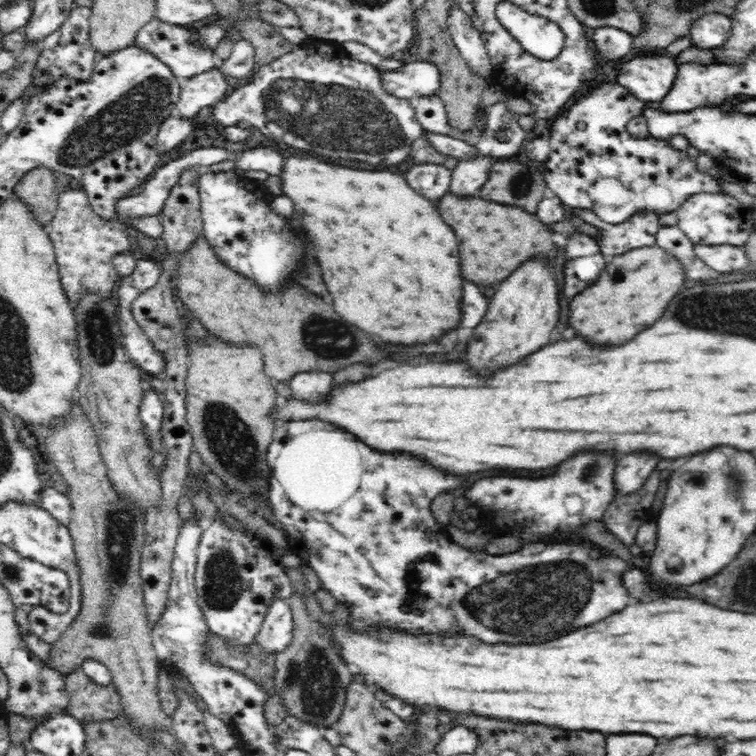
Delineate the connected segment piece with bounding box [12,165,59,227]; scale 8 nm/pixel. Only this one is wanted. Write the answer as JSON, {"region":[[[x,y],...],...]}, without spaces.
{"region":[[[42,165],[24,175],[13,190],[12,196],[21,198],[44,227],[48,227],[57,209],[59,188],[55,183],[52,169]]]}

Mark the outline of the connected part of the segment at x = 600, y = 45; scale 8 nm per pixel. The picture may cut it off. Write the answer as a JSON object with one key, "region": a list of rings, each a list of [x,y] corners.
{"region":[[[596,27],[592,29],[593,43],[597,47],[597,55],[602,60],[622,59],[631,48],[631,35],[614,27]]]}

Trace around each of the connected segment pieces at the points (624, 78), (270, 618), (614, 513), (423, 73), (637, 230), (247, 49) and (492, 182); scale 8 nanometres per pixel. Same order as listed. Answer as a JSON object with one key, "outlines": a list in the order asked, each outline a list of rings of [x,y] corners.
{"outlines":[[[[670,56],[666,58],[634,58],[620,70],[617,82],[620,87],[626,88],[636,99],[644,100],[646,103],[662,102],[672,91],[679,68],[679,64],[676,64]]],[[[274,599],[254,642],[269,654],[277,654],[283,650],[292,638],[292,614],[286,600]]],[[[654,472],[648,480],[630,495],[616,494],[600,518],[604,528],[620,543],[629,547],[637,542],[637,532],[644,521],[650,520],[656,490],[660,484],[660,472]]],[[[422,60],[405,61],[398,70],[380,73],[384,91],[402,100],[435,95],[440,88],[439,78],[438,65]]],[[[573,211],[598,229],[598,235],[593,236],[593,239],[607,259],[626,254],[634,248],[648,248],[657,244],[656,234],[662,224],[659,222],[659,216],[653,212],[638,212],[626,222],[610,224],[592,211]]],[[[244,39],[232,43],[232,50],[226,60],[218,66],[222,77],[242,79],[257,70],[255,48]]],[[[524,158],[517,161],[494,159],[489,164],[488,180],[476,196],[536,212],[538,200],[548,193],[540,165]]]]}

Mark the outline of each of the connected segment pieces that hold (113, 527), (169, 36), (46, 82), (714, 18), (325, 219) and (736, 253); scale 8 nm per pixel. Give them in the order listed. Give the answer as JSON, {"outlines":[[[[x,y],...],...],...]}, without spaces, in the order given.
{"outlines":[[[[84,411],[82,413],[76,422],[68,415],[61,423],[50,427],[45,440],[50,460],[68,484],[74,522],[69,522],[66,527],[74,542],[82,584],[81,612],[68,630],[50,643],[46,661],[64,676],[81,668],[85,660],[105,664],[113,675],[113,685],[124,710],[134,724],[144,732],[150,730],[152,724],[164,728],[171,724],[171,717],[166,716],[161,708],[157,674],[159,659],[151,642],[148,610],[143,600],[143,579],[139,572],[146,536],[146,509],[138,503],[134,505],[114,489],[101,459],[92,424]]],[[[154,18],[140,28],[140,32],[138,32],[134,44],[148,49],[148,51],[152,52],[154,57],[158,57],[160,62],[164,62],[168,65],[176,77],[184,81],[217,68],[214,55],[211,54],[210,50],[197,50],[197,48],[194,48],[194,46],[191,46],[191,44],[187,42],[188,39],[188,27],[168,24],[158,18]]],[[[72,7],[69,17],[52,34],[42,40],[40,54],[36,66],[32,70],[30,92],[42,92],[50,85],[54,85],[59,78],[75,78],[77,80],[90,78],[98,58],[89,36],[90,15],[90,7]]],[[[706,12],[690,27],[691,45],[700,49],[720,48],[730,38],[731,17],[724,12]]],[[[292,156],[286,160],[284,166],[284,194],[290,196],[296,204],[296,210],[304,216],[306,228],[310,232],[310,238],[318,246],[318,260],[322,266],[322,278],[330,290],[330,296],[334,296],[334,308],[340,314],[340,318],[356,324],[368,334],[380,336],[388,344],[430,344],[444,336],[450,330],[456,330],[458,316],[462,316],[462,272],[458,272],[458,240],[454,240],[454,232],[450,232],[450,226],[438,216],[438,210],[426,200],[424,196],[418,196],[414,188],[408,186],[406,178],[392,172],[368,172],[368,170],[350,170],[342,166],[332,166],[318,162],[316,158],[300,158]]],[[[696,243],[693,244],[693,251],[706,266],[721,273],[730,272],[730,270],[737,271],[738,268],[744,268],[750,262],[742,246]]]]}

